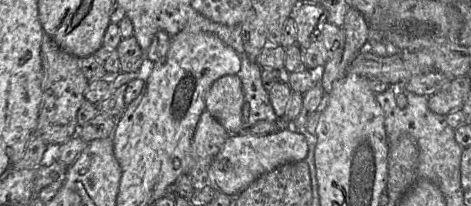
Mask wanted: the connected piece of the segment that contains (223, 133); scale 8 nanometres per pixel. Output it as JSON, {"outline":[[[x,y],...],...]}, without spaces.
{"outline":[[[206,110],[201,113],[190,148],[188,175],[194,189],[212,186],[210,166],[229,137],[226,129]]]}

